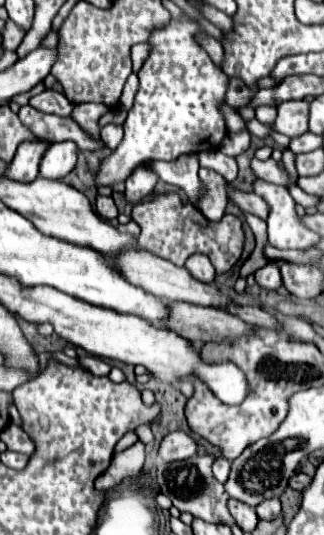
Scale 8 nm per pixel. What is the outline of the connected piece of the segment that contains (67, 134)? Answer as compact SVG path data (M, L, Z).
M24 105L18 113L20 121L24 125L28 125L38 137L48 139L50 143L58 143L58 141L74 141L82 151L98 151L102 149L102 145L94 139L90 139L88 135L84 135L84 131L78 127L78 123L70 117L58 117L58 115L48 115L42 111L36 111L30 105Z

